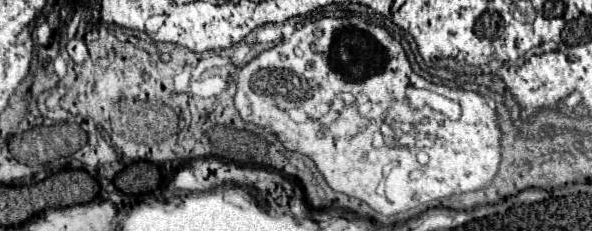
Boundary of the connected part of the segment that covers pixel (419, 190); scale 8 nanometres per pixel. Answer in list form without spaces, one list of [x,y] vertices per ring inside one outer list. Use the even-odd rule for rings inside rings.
[[[361,17],[307,23],[289,41],[263,51],[241,69],[235,105],[243,121],[269,127],[289,151],[309,155],[331,189],[357,197],[383,215],[397,215],[427,201],[489,187],[501,161],[501,131],[495,123],[495,109],[487,105],[485,97],[433,85],[415,75],[401,43],[383,27],[369,25]],[[297,47],[303,49],[301,55],[295,55]],[[329,65],[335,85],[329,79]],[[407,87],[429,89],[457,101],[463,107],[461,119],[449,121],[429,107],[411,111],[405,99]],[[345,95],[353,95],[365,113],[359,117],[337,115],[329,121],[325,115],[331,109],[339,111]],[[295,109],[311,117],[291,117]],[[321,119],[329,123],[327,129]]]

